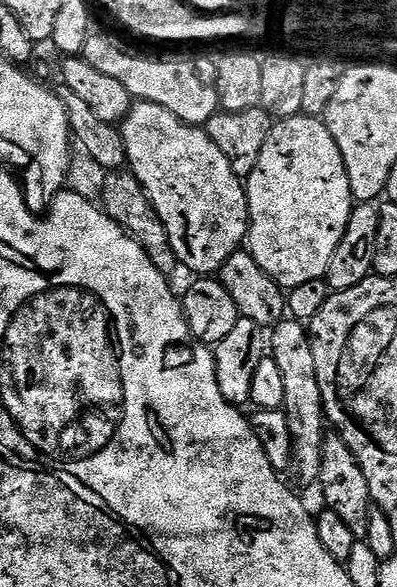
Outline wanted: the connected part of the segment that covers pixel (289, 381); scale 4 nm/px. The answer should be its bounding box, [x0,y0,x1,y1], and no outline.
[271,320,327,482]

